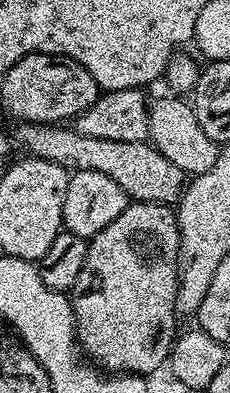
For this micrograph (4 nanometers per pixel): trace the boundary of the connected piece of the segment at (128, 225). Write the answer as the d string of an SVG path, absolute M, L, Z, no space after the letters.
M128 202L127 207L117 217L117 221L109 221L101 233L97 233L87 244L85 263L81 265L81 273L77 273L77 281L71 286L69 298L73 317L75 318L75 338L84 356L92 364L98 365L107 373L122 373L125 375L150 376L150 371L155 371L159 366L168 362L171 348L175 346L177 330L175 331L175 315L179 302L179 220L176 212L170 206L161 203Z

